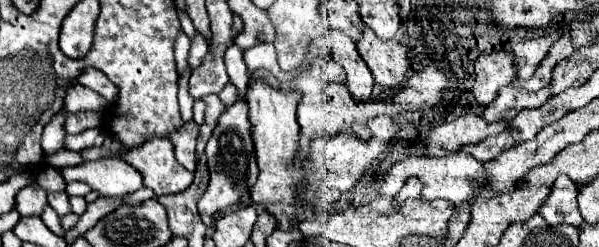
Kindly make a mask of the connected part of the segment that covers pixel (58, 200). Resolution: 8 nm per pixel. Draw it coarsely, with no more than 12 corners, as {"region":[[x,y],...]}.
{"region":[[50,192],[52,204],[60,216],[72,212],[66,192]]}

